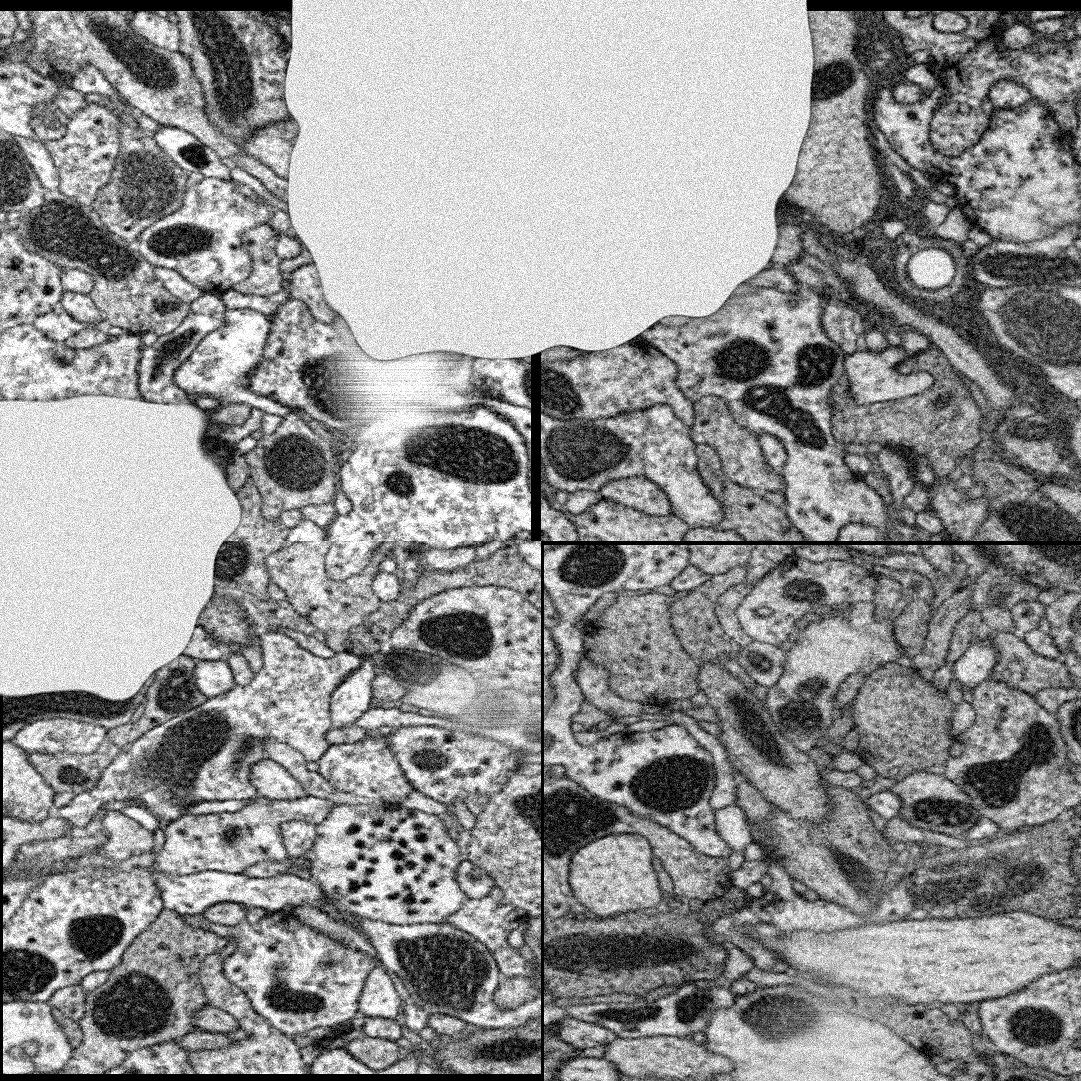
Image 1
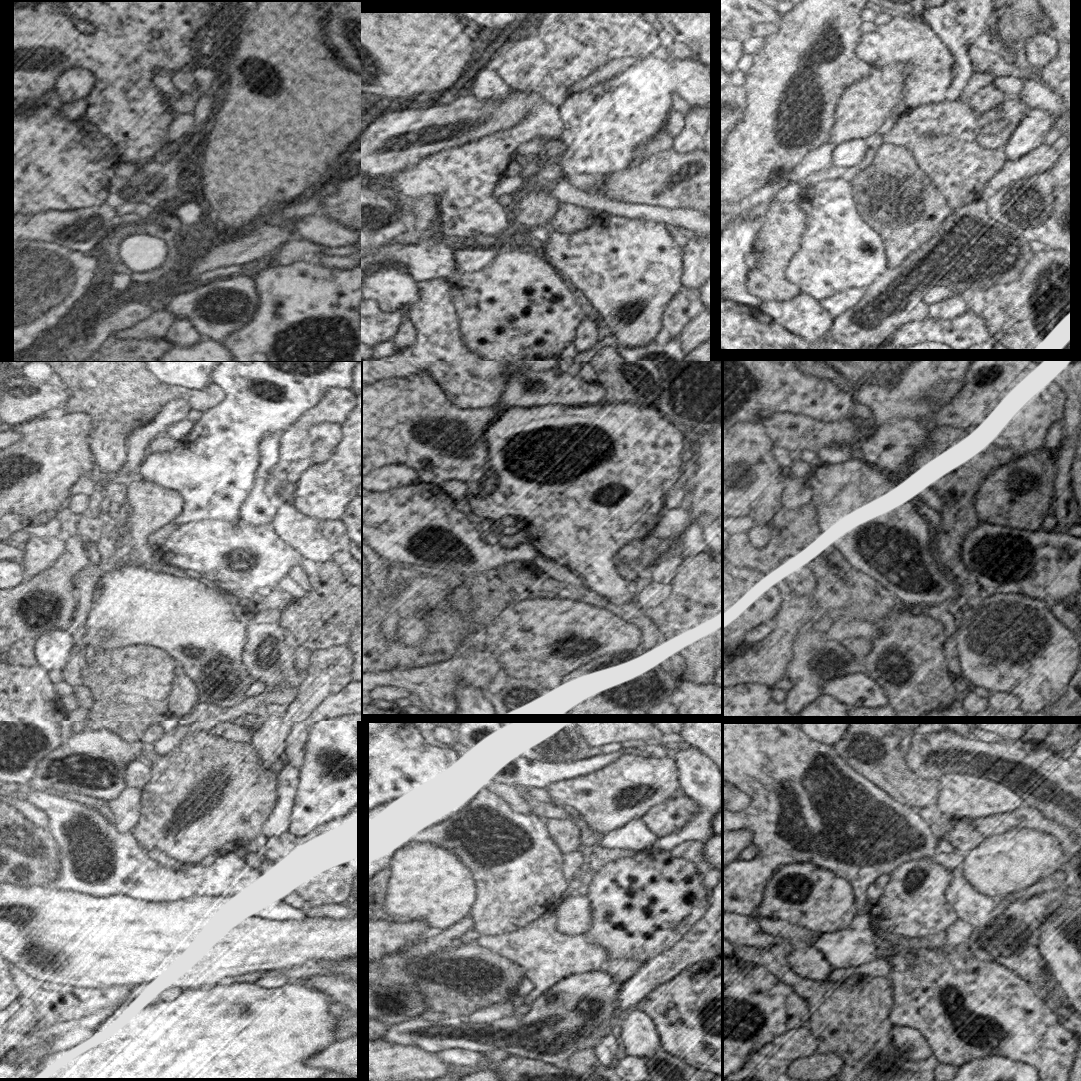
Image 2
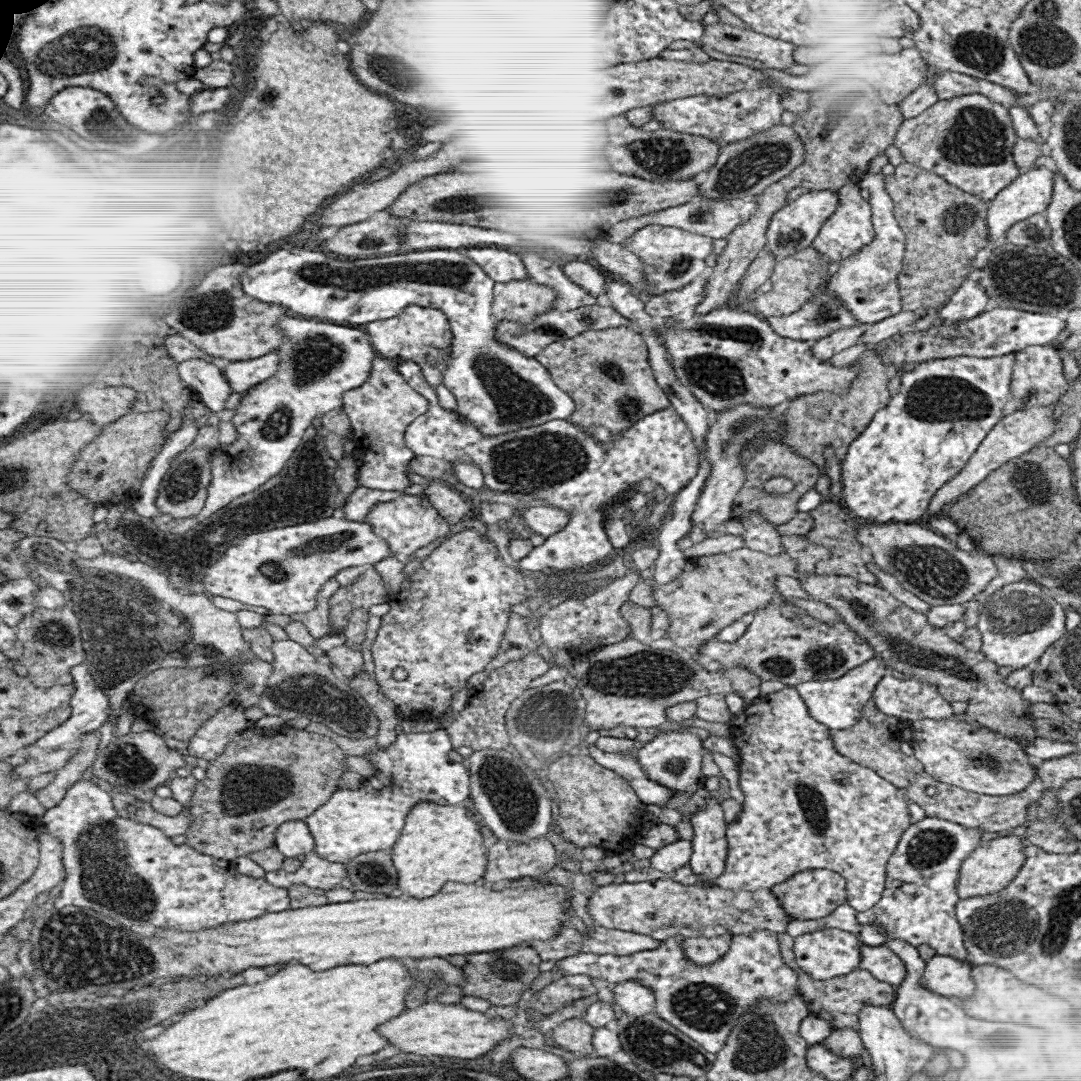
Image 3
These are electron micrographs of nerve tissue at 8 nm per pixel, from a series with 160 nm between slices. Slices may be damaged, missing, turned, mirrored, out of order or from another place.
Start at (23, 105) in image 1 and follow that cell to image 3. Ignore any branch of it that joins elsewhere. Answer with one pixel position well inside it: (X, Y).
(1029, 195)

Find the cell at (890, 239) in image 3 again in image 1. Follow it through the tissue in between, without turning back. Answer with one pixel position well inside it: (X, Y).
(203, 241)

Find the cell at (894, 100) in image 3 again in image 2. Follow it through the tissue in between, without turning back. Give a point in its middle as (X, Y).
(904, 40)

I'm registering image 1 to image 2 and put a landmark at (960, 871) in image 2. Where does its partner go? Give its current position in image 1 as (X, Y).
(64, 809)

